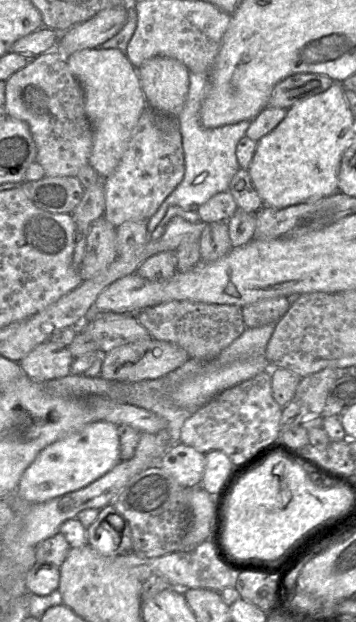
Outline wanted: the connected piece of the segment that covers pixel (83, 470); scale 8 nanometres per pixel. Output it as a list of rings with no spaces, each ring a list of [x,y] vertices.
[[[98,421],[45,447],[23,472],[17,495],[29,504],[41,503],[81,489],[99,479],[120,462],[118,425]]]

